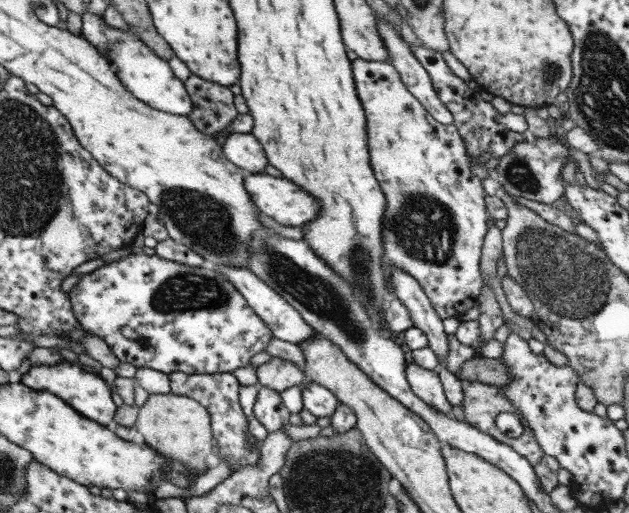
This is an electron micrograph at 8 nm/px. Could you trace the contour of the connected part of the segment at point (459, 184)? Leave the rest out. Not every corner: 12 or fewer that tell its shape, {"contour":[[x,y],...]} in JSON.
{"contour":[[351,61],[385,261],[478,306],[486,194],[453,123]]}

